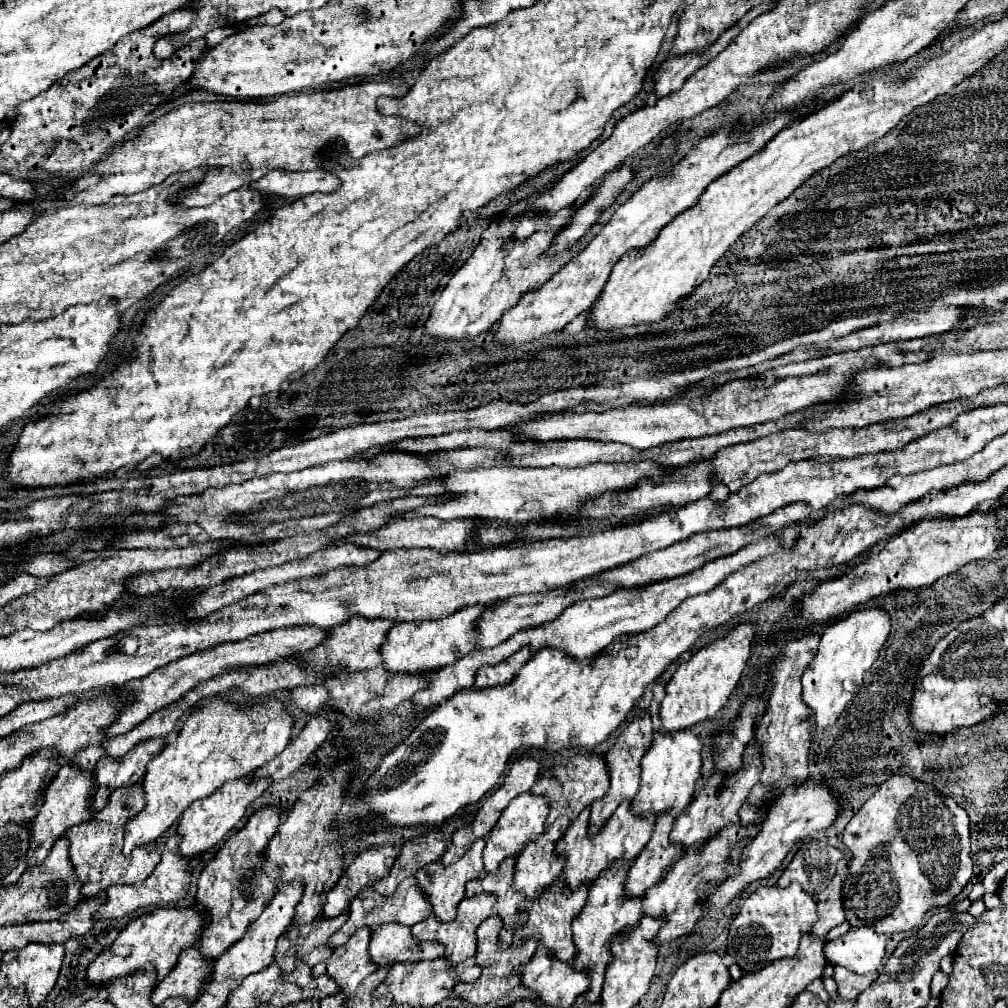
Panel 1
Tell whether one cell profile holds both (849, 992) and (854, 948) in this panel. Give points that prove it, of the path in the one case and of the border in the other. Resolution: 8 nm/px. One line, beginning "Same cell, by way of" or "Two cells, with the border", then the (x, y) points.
Two cells, with the border (834, 965), (843, 966), (844, 968), (847, 968), (850, 972), (855, 972), (859, 975), (866, 975), (872, 972), (879, 972)

